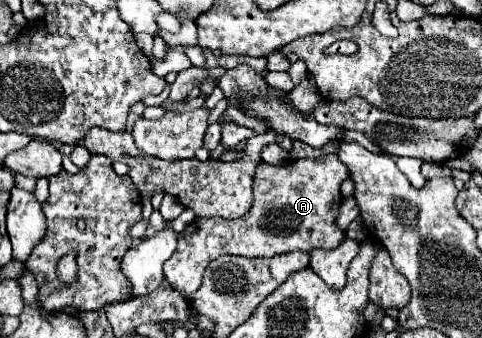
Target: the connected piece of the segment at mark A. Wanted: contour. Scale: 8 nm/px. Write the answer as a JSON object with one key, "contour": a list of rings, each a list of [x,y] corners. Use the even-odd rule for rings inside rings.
{"contour":[[[337,154],[321,158],[289,160],[289,164],[271,166],[261,162],[253,182],[253,208],[239,220],[207,220],[195,218],[177,238],[177,250],[165,262],[165,280],[181,292],[185,300],[191,300],[197,292],[203,270],[211,260],[223,254],[237,254],[249,258],[271,258],[283,252],[309,252],[311,248],[335,248],[345,240],[335,224],[335,216],[341,206],[339,186],[347,178],[347,166]]]}

